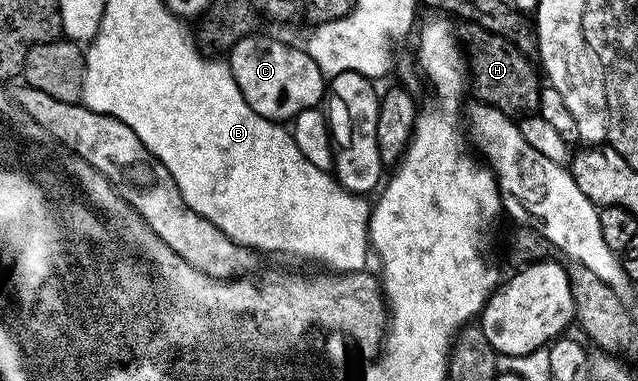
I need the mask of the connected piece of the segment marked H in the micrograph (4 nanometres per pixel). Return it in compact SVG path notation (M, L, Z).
M465 22L460 26L462 28L459 28L459 43L467 61L467 76L471 81L471 92L477 95L474 97L480 103L497 108L506 114L525 114L536 109L543 84L534 61L524 56L507 38L479 24Z

